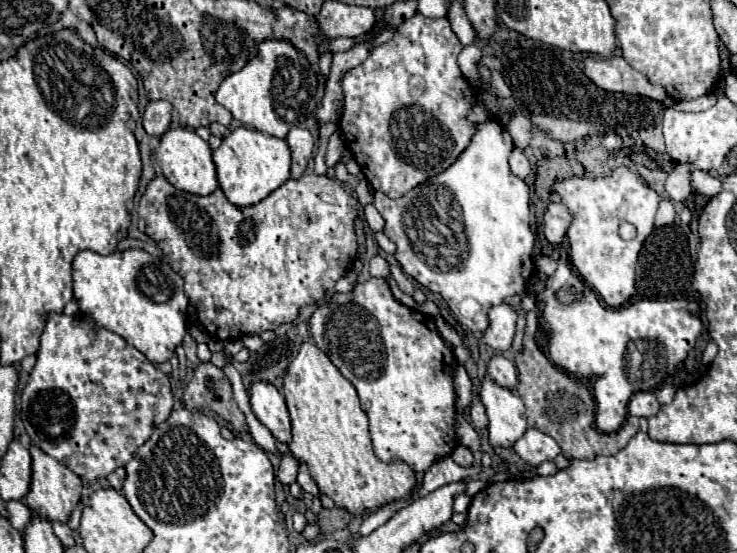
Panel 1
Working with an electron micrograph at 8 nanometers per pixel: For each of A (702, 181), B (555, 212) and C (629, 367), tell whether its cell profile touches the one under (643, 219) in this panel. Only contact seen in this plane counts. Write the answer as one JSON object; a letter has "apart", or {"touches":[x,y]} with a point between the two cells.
{"A":"apart","B":{"touches":[568,211]},"C":{"touches":[580,276]}}

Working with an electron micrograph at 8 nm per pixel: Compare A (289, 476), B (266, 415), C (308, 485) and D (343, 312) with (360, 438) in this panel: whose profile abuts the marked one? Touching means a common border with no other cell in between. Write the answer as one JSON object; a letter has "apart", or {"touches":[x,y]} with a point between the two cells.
{"A":{"touches":[296,457]},"B":{"touches":[289,415]},"C":{"touches":[312,477]},"D":{"touches":[362,410]}}

